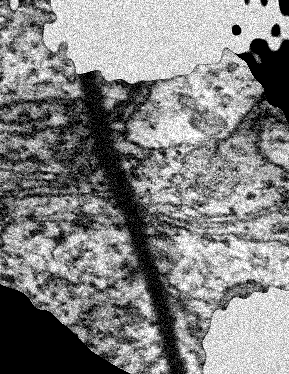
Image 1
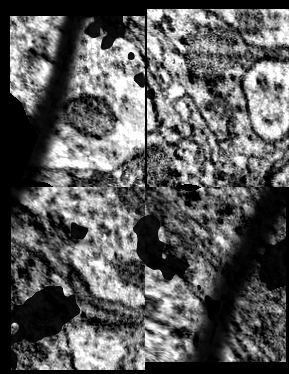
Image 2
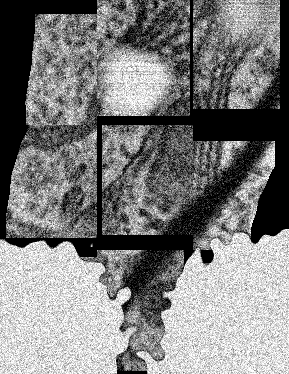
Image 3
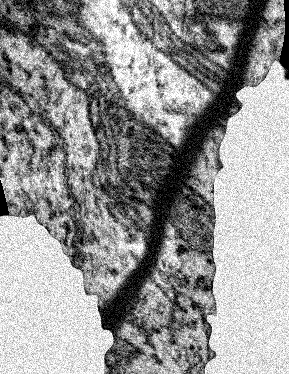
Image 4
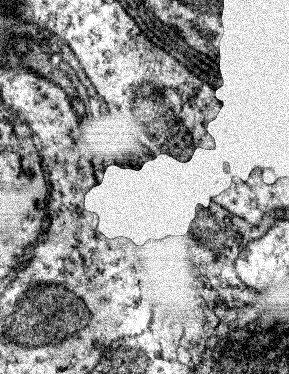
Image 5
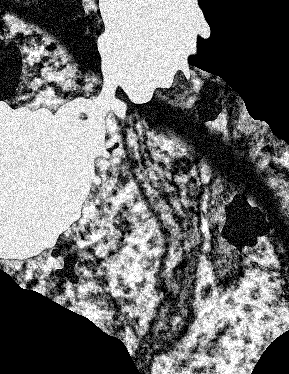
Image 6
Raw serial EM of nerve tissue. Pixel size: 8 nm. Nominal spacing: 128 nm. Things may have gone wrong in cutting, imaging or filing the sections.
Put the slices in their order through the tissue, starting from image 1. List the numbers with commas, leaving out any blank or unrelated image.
1, 2, 3, 4, 5, 6

